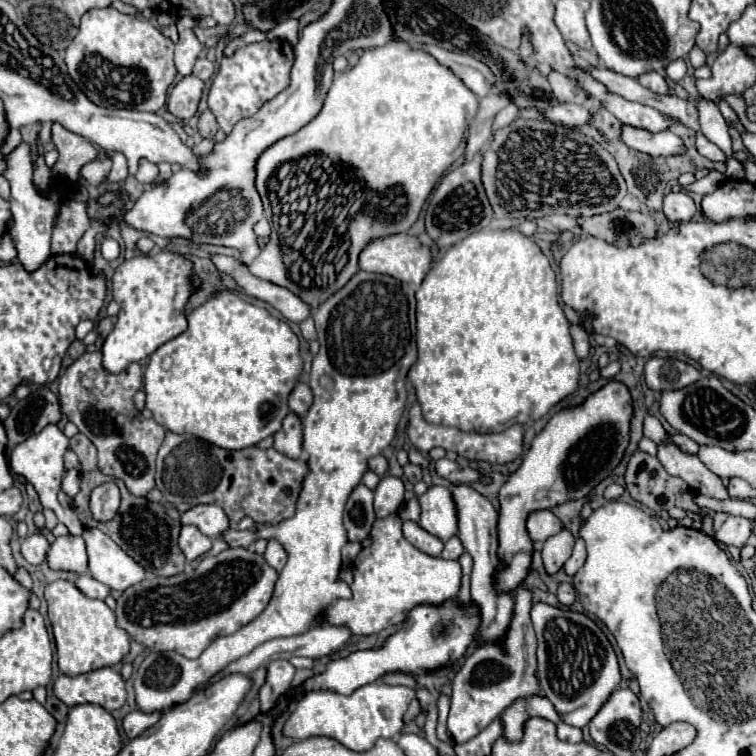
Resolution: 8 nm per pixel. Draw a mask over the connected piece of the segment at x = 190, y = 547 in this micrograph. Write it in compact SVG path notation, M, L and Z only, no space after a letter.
M184 525L178 537L178 547L182 549L188 561L196 561L200 555L204 555L212 547L212 539L202 535L196 527Z

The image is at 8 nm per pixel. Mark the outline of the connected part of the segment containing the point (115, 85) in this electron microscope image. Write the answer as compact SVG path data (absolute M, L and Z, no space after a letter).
M104 7L82 15L78 35L66 47L64 61L72 81L92 103L108 109L158 111L166 105L168 89L176 77L172 55L174 43L146 19Z

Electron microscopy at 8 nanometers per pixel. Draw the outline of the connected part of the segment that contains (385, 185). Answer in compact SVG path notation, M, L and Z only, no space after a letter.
M402 41L364 51L356 67L334 77L322 111L308 125L260 153L254 181L262 197L264 217L268 219L270 173L274 173L282 161L298 161L298 157L306 157L306 153L322 153L322 157L330 157L330 161L338 161L338 165L346 165L346 169L354 169L354 177L358 177L358 181L366 185L366 193L370 193L370 205L350 217L350 229L346 229L346 237L350 237L346 265L334 269L330 281L302 281L302 277L294 277L294 273L286 269L286 261L282 261L282 237L274 233L260 255L248 265L250 273L286 287L316 311L322 301L332 297L354 277L358 257L370 241L406 233L414 225L438 179L452 163L464 157L466 129L476 111L478 97L428 53L410 49Z

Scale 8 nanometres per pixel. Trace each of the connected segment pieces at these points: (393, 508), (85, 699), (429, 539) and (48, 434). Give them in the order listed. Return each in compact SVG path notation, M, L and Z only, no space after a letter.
M384 477L380 479L378 487L374 489L374 511L376 517L386 517L396 513L398 507L404 503L404 483L400 477Z
M102 667L84 675L60 675L52 687L54 695L68 707L94 703L108 711L120 709L126 701L124 679L112 667Z
M404 521L404 527L402 527L402 529L404 529L404 537L406 537L416 549L420 549L422 553L426 553L426 555L430 555L430 557L440 557L440 553L442 553L442 549L444 549L444 543L442 543L438 537L426 533L426 531L420 529L420 525L414 523L414 521Z
M48 425L44 427L38 435L32 435L28 437L26 441L22 441L12 453L10 453L10 469L16 473L16 475L22 475L28 483L34 485L38 497L40 497L40 503L42 507L48 507L56 513L58 521L64 523L68 527L68 531L72 535L82 535L84 527L82 523L78 521L76 513L74 511L66 511L64 507L60 507L58 499L56 499L56 491L60 489L60 483L62 483L62 473L64 473L64 451L68 449L68 439L66 435L58 429L58 425Z

